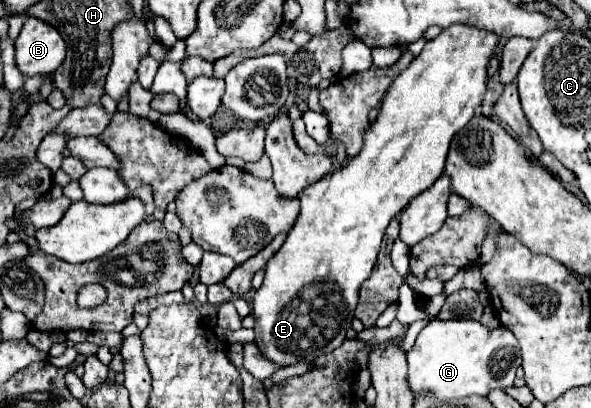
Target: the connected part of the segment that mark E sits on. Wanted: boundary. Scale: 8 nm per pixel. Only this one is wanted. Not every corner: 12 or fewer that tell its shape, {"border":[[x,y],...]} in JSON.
{"border":[[453,25],[359,155],[299,193],[253,301],[283,367],[333,351],[389,221],[443,173],[497,35]]}

